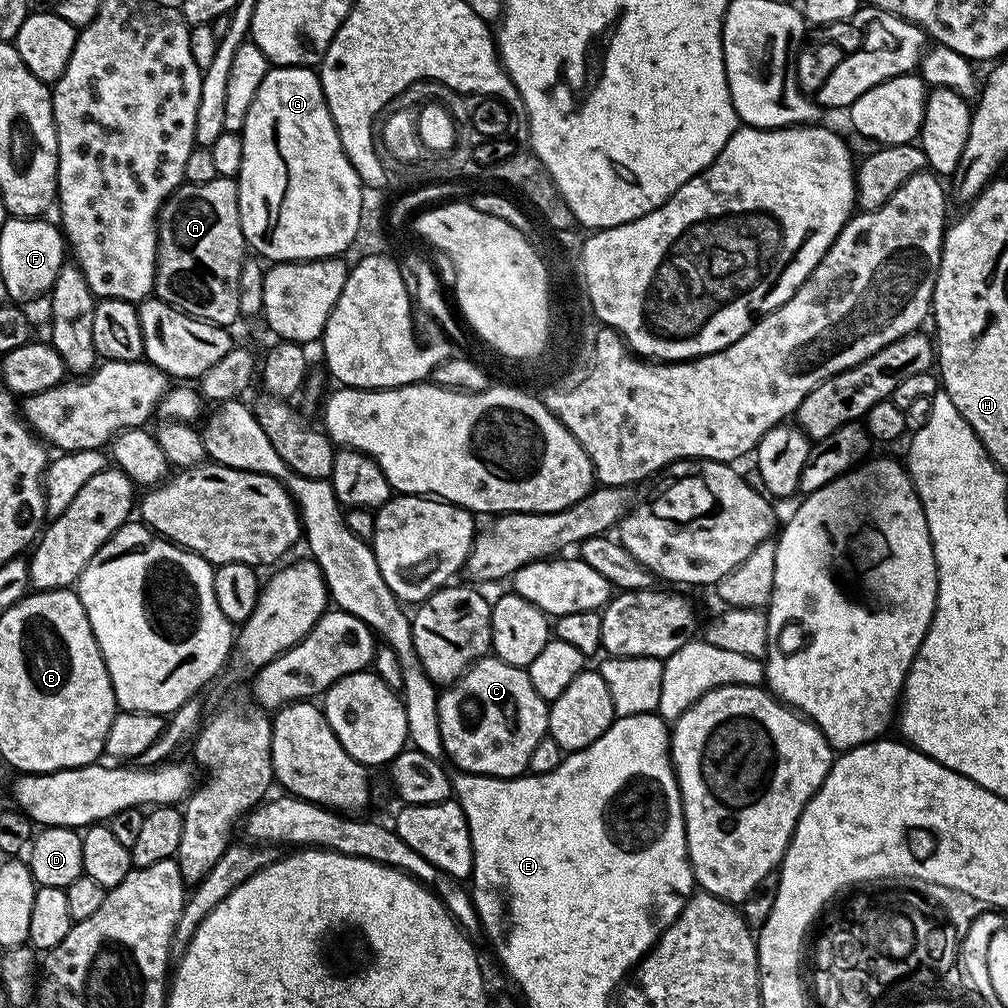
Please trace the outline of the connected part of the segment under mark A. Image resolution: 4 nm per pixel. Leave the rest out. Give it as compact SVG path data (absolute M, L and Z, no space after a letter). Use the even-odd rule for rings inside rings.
M217 176L214 182L183 183L168 195L156 218L155 299L211 324L232 326L241 319L238 310L238 278L246 259L240 221L240 185L233 177Z

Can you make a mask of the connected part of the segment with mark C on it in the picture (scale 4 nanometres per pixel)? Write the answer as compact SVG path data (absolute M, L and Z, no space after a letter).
M495 654L483 656L439 693L438 719L444 756L452 759L461 772L501 778L523 776L528 772L534 746L538 746L538 742L548 731L548 706L549 701L543 700L538 690L534 690L534 682L530 682L525 669L510 666Z

